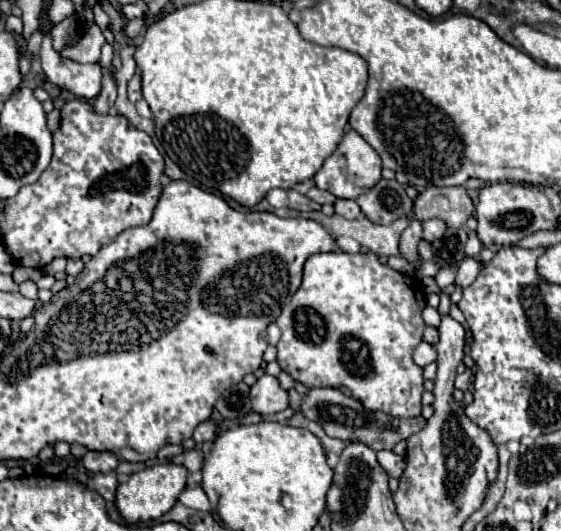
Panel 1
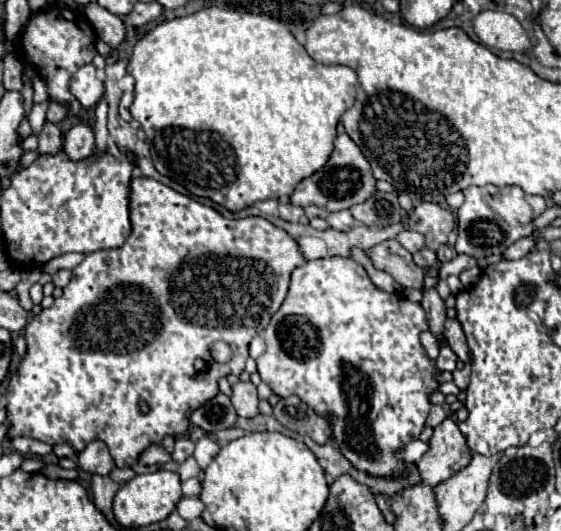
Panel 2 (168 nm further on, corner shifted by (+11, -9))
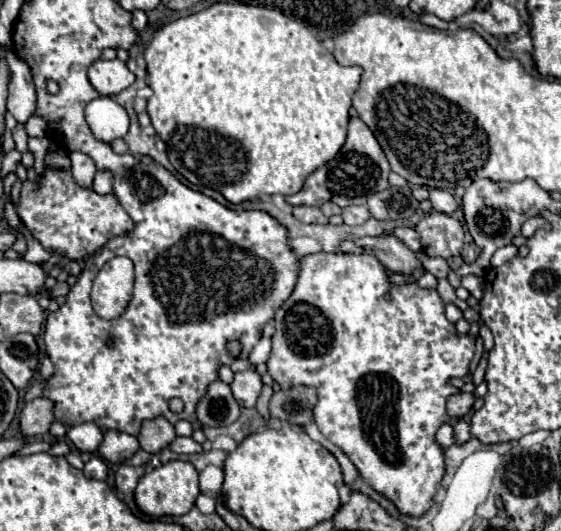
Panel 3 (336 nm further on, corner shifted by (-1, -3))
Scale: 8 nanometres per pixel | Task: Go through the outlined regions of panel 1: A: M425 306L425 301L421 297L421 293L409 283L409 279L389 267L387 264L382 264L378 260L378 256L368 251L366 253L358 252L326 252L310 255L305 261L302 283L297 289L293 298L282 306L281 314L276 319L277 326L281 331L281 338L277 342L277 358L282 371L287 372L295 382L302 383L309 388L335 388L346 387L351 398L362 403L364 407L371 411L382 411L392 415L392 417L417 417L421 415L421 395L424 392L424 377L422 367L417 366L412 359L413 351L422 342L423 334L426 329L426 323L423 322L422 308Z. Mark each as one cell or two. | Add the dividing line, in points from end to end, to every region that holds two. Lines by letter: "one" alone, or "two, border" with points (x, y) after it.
A: one

